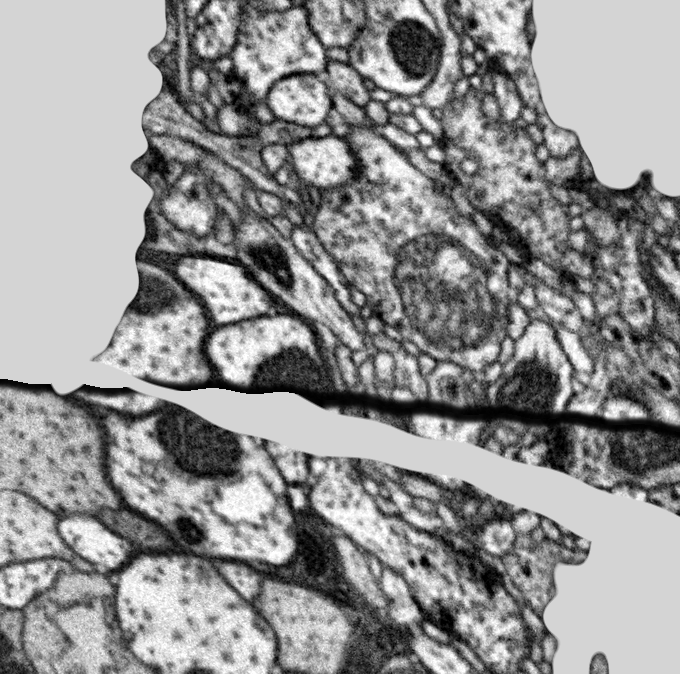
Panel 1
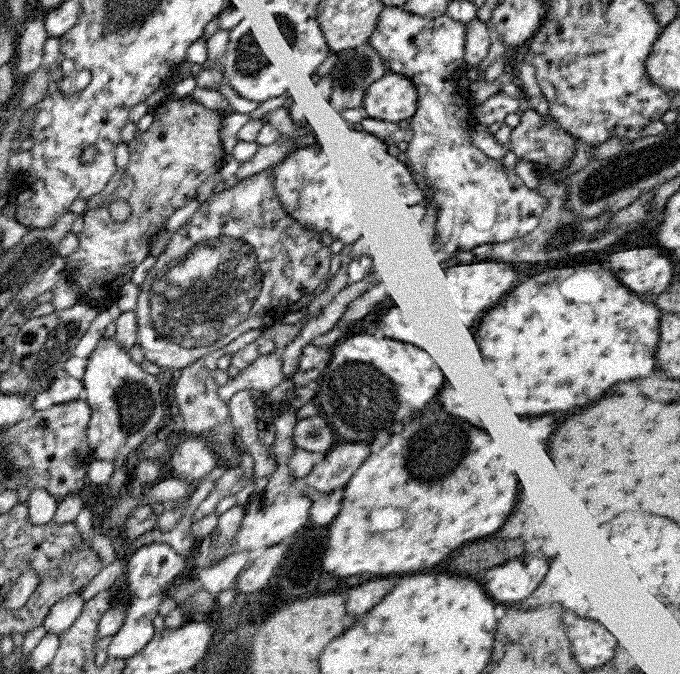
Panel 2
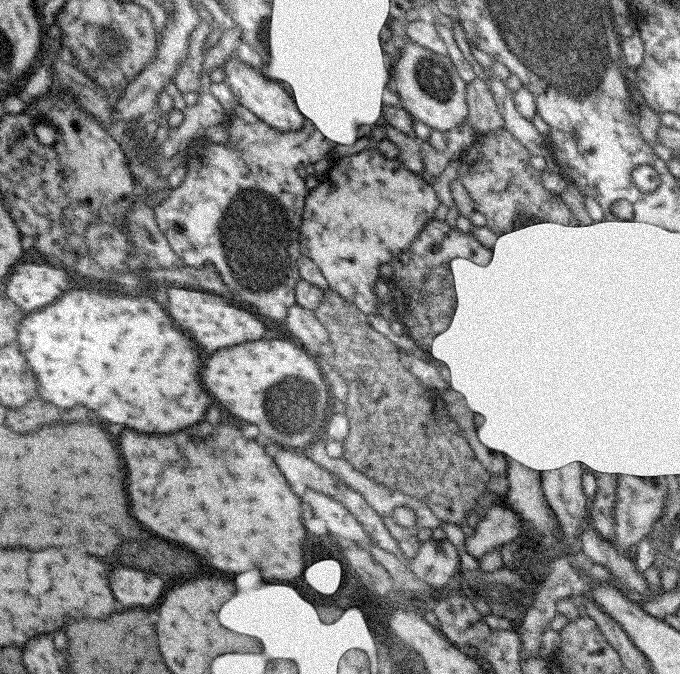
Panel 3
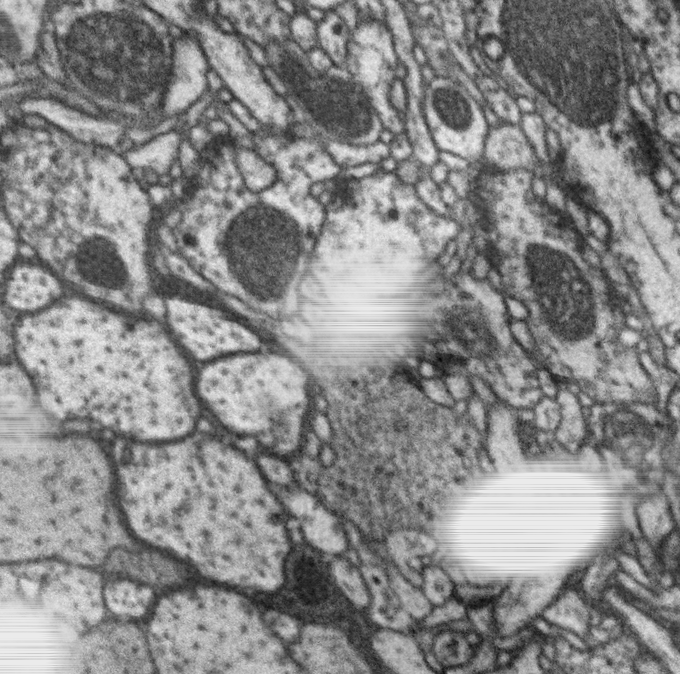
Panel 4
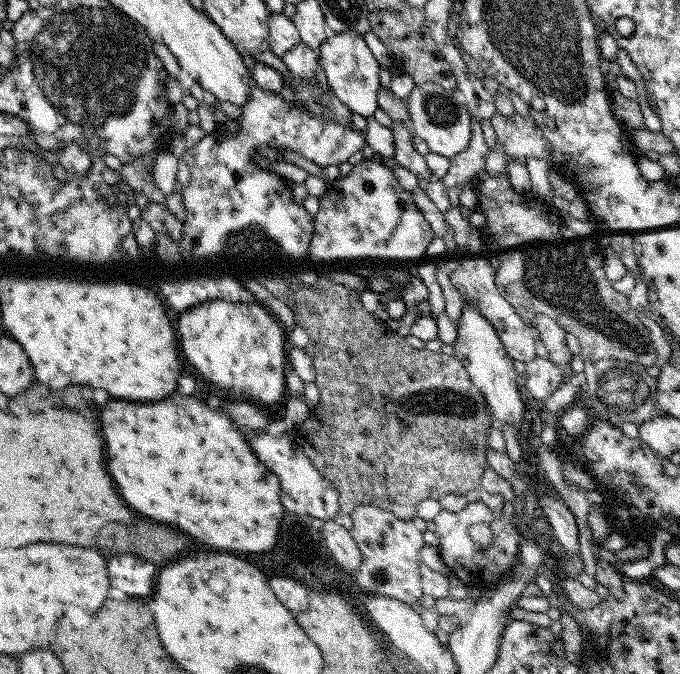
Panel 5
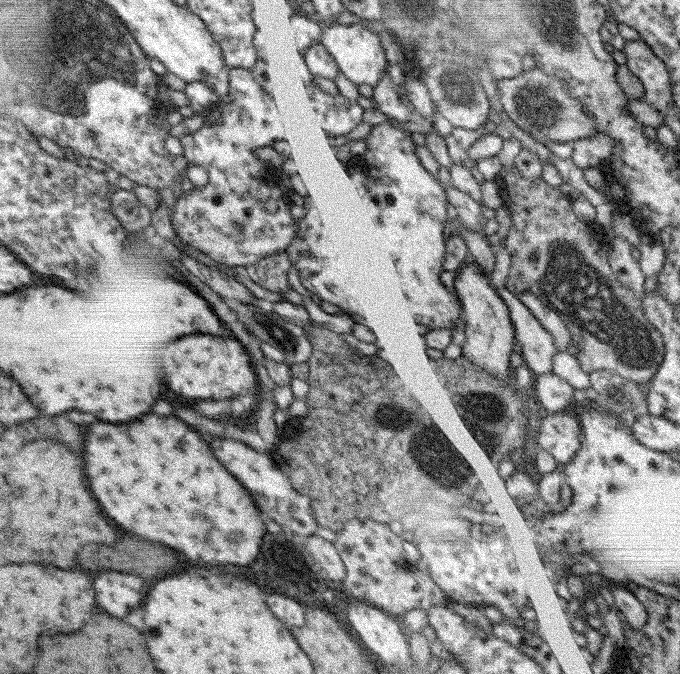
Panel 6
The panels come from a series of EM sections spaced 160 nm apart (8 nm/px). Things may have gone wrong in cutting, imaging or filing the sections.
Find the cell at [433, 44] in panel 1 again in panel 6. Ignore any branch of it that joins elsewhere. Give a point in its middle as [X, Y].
[458, 95]

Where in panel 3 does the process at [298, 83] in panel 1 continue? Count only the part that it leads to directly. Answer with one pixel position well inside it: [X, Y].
[269, 101]

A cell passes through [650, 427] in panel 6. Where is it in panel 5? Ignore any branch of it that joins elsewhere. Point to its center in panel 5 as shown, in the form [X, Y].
[665, 435]

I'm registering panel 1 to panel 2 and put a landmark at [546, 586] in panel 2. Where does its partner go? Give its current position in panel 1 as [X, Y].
[60, 544]

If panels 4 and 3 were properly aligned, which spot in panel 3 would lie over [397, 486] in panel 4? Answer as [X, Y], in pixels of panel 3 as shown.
[398, 465]

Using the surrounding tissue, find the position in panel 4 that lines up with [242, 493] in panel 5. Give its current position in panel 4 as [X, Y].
[241, 525]

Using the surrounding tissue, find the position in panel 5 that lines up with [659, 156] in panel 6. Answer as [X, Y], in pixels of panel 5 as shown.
[644, 180]

